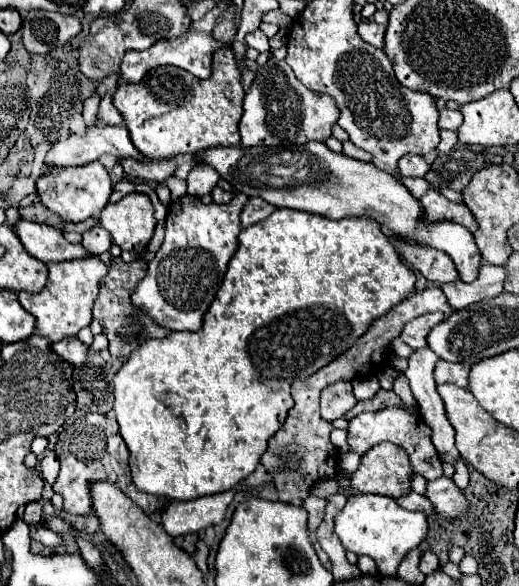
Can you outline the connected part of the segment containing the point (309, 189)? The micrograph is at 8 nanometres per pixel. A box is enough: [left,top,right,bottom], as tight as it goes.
[197,142,481,282]

